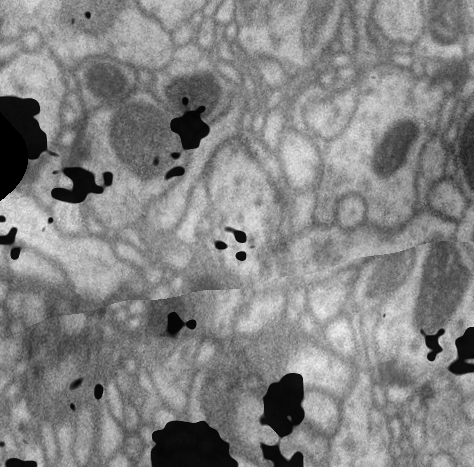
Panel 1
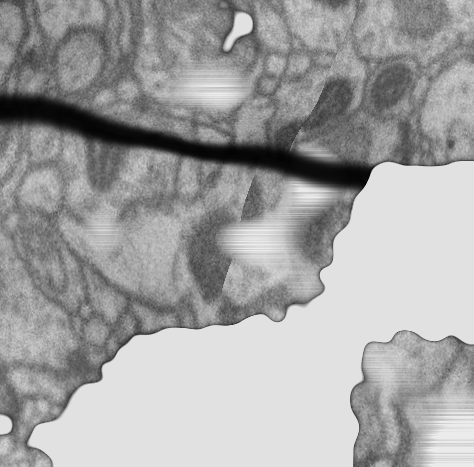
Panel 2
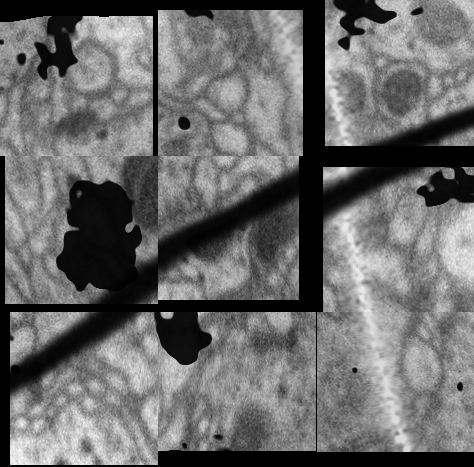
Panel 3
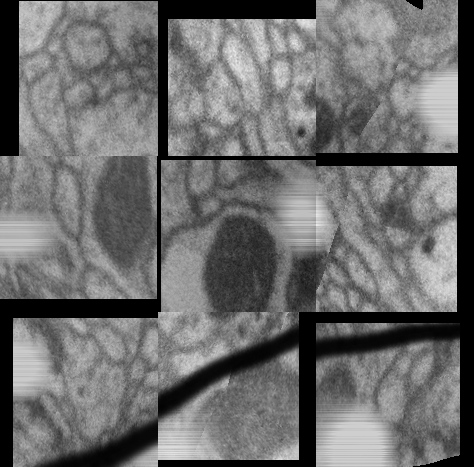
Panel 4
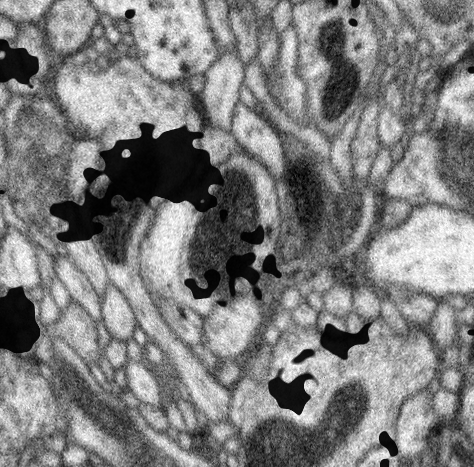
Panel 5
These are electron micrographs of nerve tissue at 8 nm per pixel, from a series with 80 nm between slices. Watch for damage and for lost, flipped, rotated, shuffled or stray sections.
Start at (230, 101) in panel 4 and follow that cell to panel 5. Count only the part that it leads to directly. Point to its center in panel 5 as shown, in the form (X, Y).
(215, 9)

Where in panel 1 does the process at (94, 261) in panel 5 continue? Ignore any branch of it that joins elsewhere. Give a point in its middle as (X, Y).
(325, 301)

